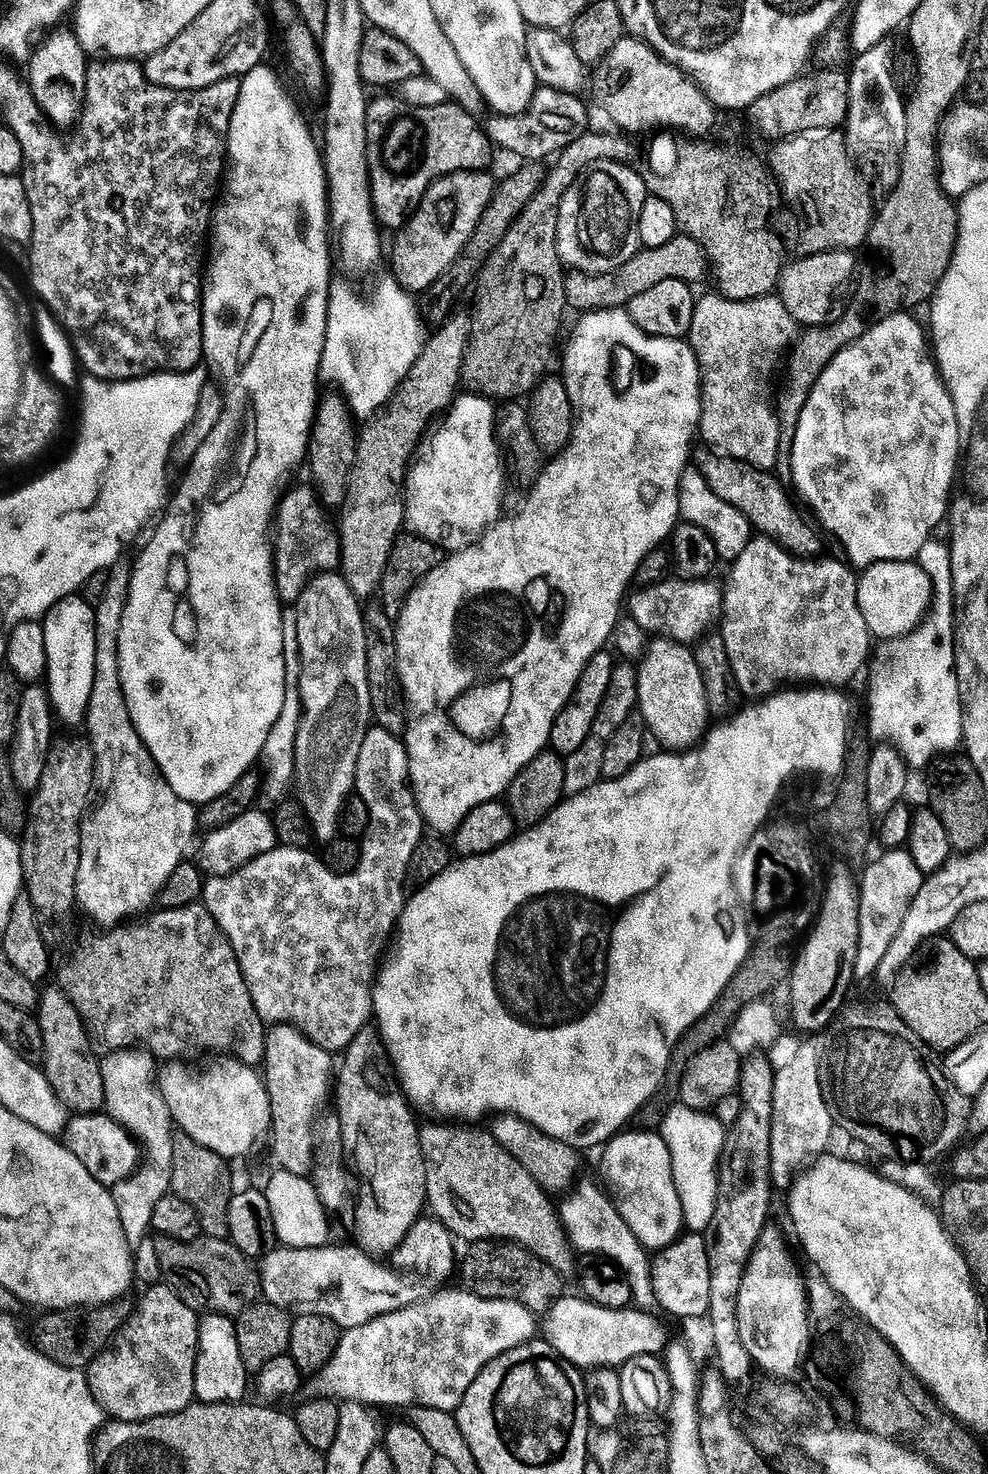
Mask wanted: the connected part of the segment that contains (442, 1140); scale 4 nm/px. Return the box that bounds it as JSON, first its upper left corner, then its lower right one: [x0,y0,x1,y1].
[426,1122,578,1278]

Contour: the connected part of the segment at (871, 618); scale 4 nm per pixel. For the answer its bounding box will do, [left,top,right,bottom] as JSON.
[856,560,934,642]

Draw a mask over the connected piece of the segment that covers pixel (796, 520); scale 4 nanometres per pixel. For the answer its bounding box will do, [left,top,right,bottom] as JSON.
[706,458,821,556]

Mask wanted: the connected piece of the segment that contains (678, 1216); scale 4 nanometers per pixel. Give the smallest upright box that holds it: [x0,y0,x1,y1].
[604,1130,686,1250]

